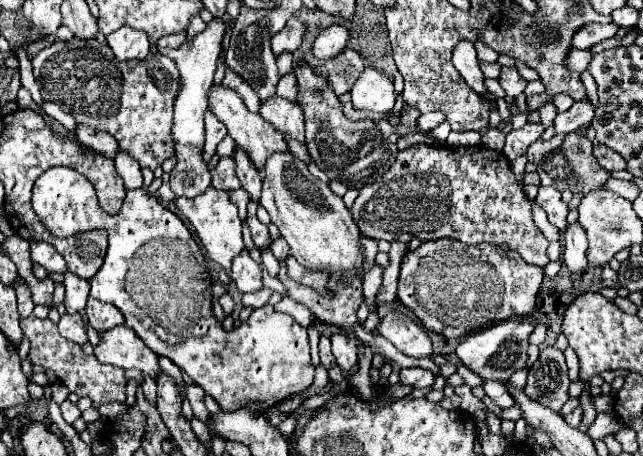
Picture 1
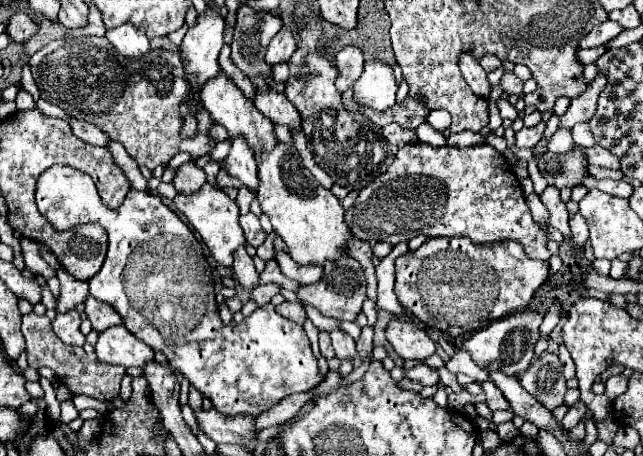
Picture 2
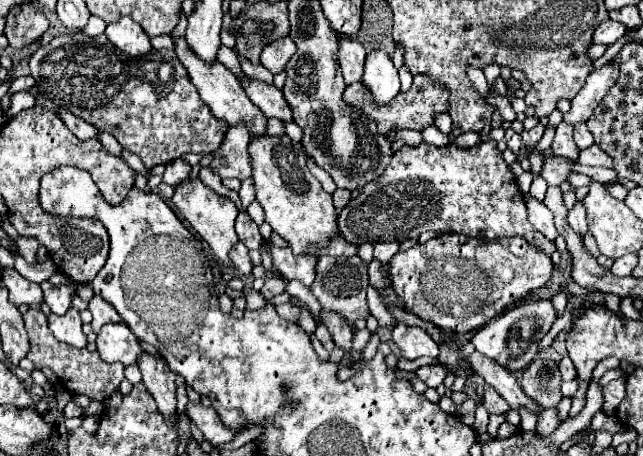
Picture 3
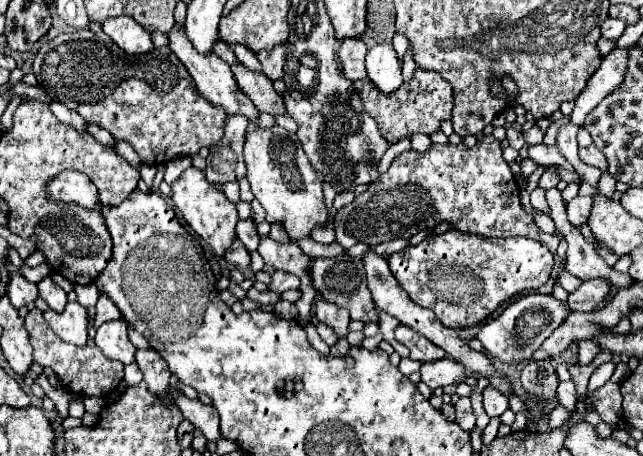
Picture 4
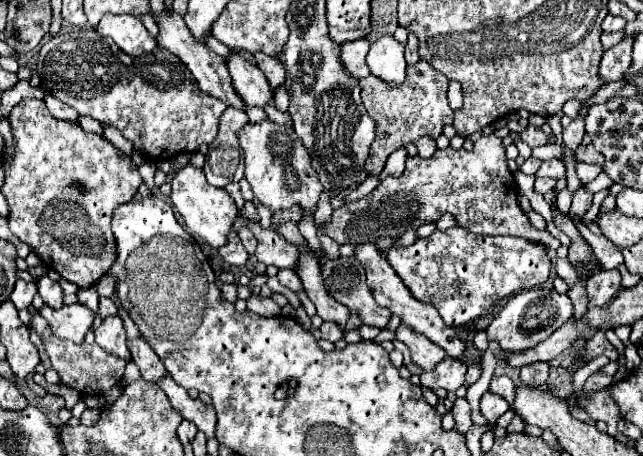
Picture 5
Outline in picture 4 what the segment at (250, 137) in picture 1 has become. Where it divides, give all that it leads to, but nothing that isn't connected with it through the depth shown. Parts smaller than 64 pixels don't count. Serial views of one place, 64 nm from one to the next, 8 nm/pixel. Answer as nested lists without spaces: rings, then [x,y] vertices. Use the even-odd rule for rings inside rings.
[[[174,24],[172,30],[166,34],[168,36],[168,48],[180,58],[180,62],[188,68],[190,76],[194,78],[196,86],[198,86],[198,92],[208,100],[212,102],[214,106],[222,106],[226,110],[226,114],[244,114],[250,122],[254,122],[258,118],[258,110],[256,106],[248,100],[248,96],[244,96],[244,92],[240,92],[240,88],[236,88],[236,80],[232,80],[232,70],[230,66],[218,58],[214,52],[208,52],[208,54],[200,54],[196,52],[196,48],[192,46],[192,42],[188,40],[186,32],[184,32],[184,26],[180,24]]]

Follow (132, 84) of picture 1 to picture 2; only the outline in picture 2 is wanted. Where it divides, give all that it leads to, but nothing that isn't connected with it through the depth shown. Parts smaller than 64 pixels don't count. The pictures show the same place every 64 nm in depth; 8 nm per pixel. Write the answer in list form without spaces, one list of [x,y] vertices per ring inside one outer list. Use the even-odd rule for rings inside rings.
[[[60,38],[40,48],[28,64],[46,102],[60,106],[74,118],[96,124],[112,140],[120,142],[138,164],[150,170],[158,164],[168,164],[182,150],[192,152],[196,158],[212,152],[216,142],[208,132],[214,122],[206,108],[196,108],[198,132],[192,138],[192,148],[190,138],[180,136],[180,128],[184,126],[180,106],[192,100],[192,86],[176,52],[150,50],[138,60],[118,60],[112,54],[118,52],[106,38]]]

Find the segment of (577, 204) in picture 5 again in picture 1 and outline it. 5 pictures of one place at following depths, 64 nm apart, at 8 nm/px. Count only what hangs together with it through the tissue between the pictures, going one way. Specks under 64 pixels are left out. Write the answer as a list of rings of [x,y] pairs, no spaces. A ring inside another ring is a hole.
[[[580,222],[570,224],[564,232],[564,252],[562,252],[564,266],[570,272],[584,270],[588,264],[586,250],[588,250],[588,238],[586,238],[584,228],[580,228]]]

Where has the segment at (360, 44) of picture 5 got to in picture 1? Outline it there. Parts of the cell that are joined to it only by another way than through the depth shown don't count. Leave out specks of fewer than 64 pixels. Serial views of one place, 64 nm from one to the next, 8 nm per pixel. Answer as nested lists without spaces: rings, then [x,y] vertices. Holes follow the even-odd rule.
[[[346,48],[338,56],[334,56],[332,60],[320,64],[316,70],[328,72],[330,86],[334,88],[334,92],[338,96],[342,96],[342,94],[350,92],[350,88],[358,80],[360,72],[364,70],[364,62],[362,62],[362,56],[356,50]]]

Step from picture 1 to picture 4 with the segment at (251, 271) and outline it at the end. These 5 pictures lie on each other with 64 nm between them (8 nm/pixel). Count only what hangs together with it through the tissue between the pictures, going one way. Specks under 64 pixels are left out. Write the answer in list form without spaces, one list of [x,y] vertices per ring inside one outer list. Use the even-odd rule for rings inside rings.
[[[234,238],[232,246],[226,250],[224,258],[234,264],[234,266],[240,266],[240,268],[246,268],[250,264],[250,252],[244,248],[244,244],[240,244],[238,238]]]

